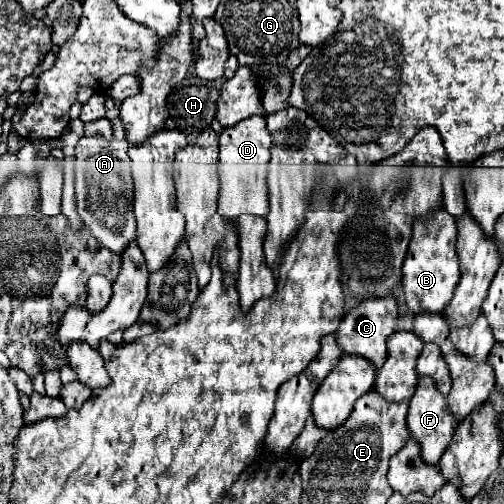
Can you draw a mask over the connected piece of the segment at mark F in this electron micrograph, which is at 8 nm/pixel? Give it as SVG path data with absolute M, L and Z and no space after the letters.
M420 377L418 381L418 387L416 387L416 393L412 395L410 399L410 409L408 409L408 417L406 417L406 423L408 423L408 431L412 433L412 439L416 439L422 447L422 457L424 461L436 465L440 455L446 451L446 447L450 445L452 441L452 435L458 427L458 421L456 417L450 413L448 409L448 401L446 397L440 393L440 389L436 387L436 381L432 381L432 377Z

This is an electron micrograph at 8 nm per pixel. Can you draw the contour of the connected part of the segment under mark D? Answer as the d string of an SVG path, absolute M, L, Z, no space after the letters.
M252 115L244 121L240 121L234 127L226 127L220 135L220 161L228 167L220 167L220 199L218 199L218 213L222 217L228 217L234 221L236 217L250 213L250 215L268 215L268 187L266 187L266 163L270 159L270 143L272 137L266 129L266 119L262 115Z

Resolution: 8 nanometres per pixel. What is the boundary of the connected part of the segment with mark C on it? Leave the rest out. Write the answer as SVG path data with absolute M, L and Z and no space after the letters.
M372 297L372 299L362 301L358 307L354 307L352 311L348 311L344 315L340 329L336 331L336 339L338 339L340 347L344 349L344 353L362 355L380 369L380 365L384 365L384 357L386 357L386 339L388 339L388 335L394 333L396 323L398 323L398 301L394 297L388 297L388 299Z

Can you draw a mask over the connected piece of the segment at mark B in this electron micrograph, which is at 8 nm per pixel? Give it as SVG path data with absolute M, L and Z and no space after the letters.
M436 209L424 219L414 221L408 255L402 267L402 285L406 305L412 313L442 313L450 303L460 281L460 265L456 255L456 221L444 209Z

